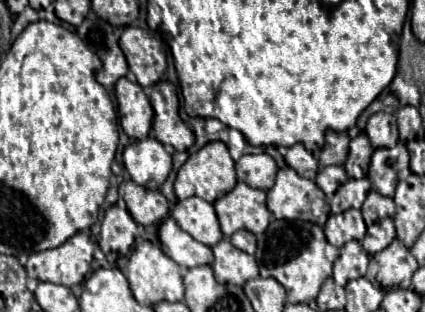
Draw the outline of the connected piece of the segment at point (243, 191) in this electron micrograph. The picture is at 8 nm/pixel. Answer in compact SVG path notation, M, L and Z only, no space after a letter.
M238 183L230 193L226 193L224 197L220 197L216 203L214 203L214 209L216 209L216 215L218 215L218 221L220 221L220 227L222 227L222 233L226 237L230 237L232 233L236 233L238 229L248 229L250 233L264 233L264 229L268 227L270 223L270 211L266 207L266 191L260 191L260 189L252 189L248 187L246 183Z

